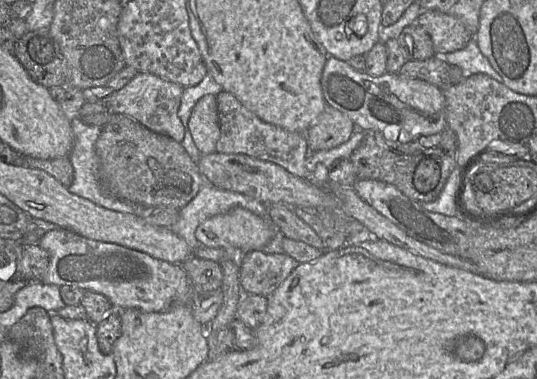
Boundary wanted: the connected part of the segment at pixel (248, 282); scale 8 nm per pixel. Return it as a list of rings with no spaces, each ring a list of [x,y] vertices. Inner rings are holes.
[[[245,253],[239,268],[241,288],[246,295],[269,296],[298,264],[300,263],[285,253]]]

